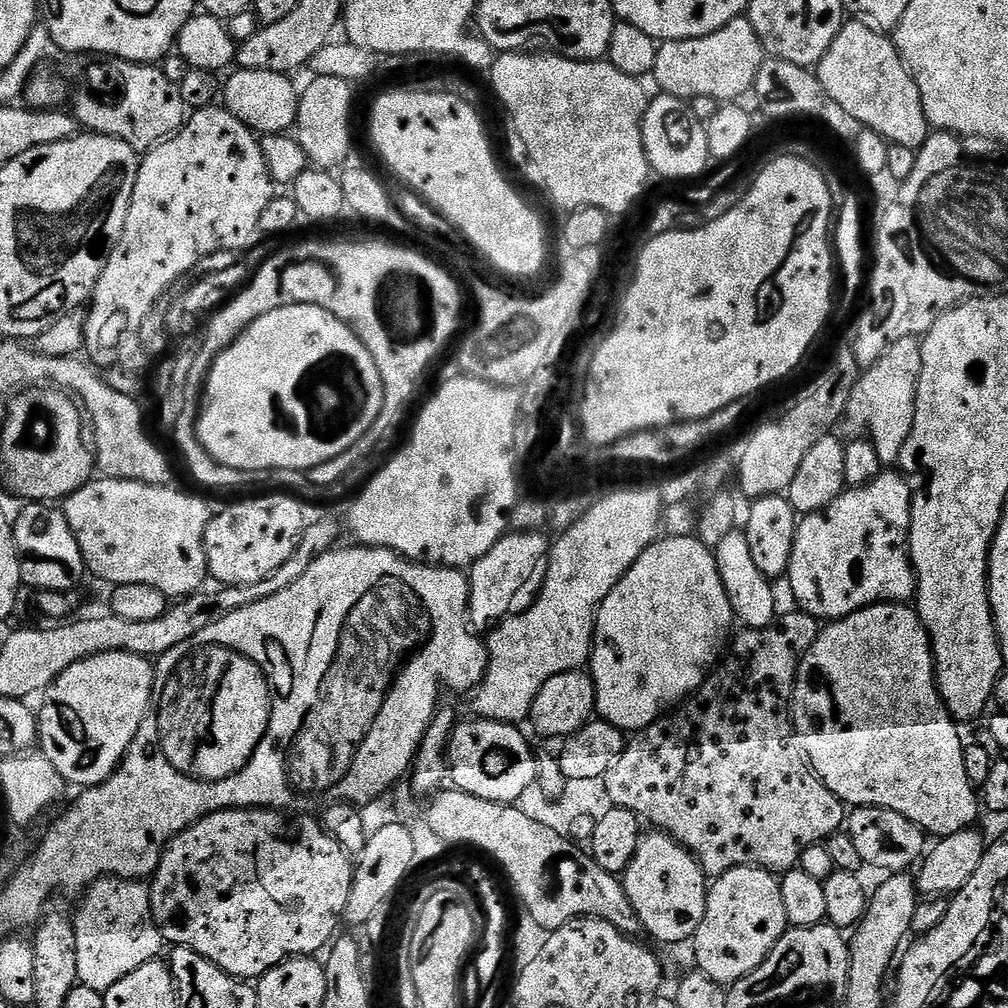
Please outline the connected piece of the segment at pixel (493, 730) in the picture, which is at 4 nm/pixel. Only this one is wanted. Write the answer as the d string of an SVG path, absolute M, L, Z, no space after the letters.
M468 718L468 721L457 723L448 739L446 759L450 780L453 780L455 787L466 794L474 794L474 798L486 798L486 802L498 802L499 804L515 805L516 800L529 787L535 785L535 768L537 753L532 752L526 737L520 733L521 729L515 724L503 724L493 720L477 720Z

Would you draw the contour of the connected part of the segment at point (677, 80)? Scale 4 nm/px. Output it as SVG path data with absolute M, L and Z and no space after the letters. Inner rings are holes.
M741 18L722 26L714 34L689 40L666 40L656 49L652 76L659 91L666 96L677 96L682 101L694 98L714 98L721 102L736 102L753 91L758 70L764 64L766 53L754 26Z

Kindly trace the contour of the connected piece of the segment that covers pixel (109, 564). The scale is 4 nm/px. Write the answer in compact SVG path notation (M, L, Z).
M93 478L63 501L62 511L70 530L82 550L85 569L96 575L97 581L114 585L150 586L169 598L187 598L199 593L209 579L204 535L214 512L200 496L179 492L176 486L163 488L133 480Z

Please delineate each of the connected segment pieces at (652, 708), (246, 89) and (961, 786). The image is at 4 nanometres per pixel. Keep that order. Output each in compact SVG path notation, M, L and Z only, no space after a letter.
M669 535L668 540L664 539L657 539L656 543L636 559L634 566L630 566L630 570L626 570L626 574L618 582L618 586L614 586L614 590L610 590L610 594L606 594L606 598L596 610L596 632L592 635L592 658L590 661L590 675L596 691L596 712L599 719L619 728L625 734L635 734L642 731L643 728L650 726L669 710L675 709L681 702L699 692L705 680L725 655L726 645L730 640L728 631L731 630L732 624L734 625L730 598L726 598L726 586L722 586L722 578L718 574L715 551L704 545L695 535Z
M240 68L232 74L228 81L223 81L222 104L230 114L234 114L234 118L238 118L238 122L242 122L253 132L266 136L287 133L295 125L300 92L291 75L249 68Z
M904 602L872 604L854 614L843 616L840 620L825 623L820 629L820 636L813 640L801 659L800 668L796 672L796 686L792 690L790 711L796 739L801 752L808 759L809 766L816 771L817 778L824 783L826 790L833 792L846 806L894 810L894 814L902 814L902 818L914 822L932 838L958 834L977 823L975 820L979 818L980 812L982 813L982 801L977 785L972 784L970 778L966 778L966 740L960 737L960 732L956 729L959 727L949 719L946 706L940 697L936 685L936 662L932 659L932 640L915 607Z

